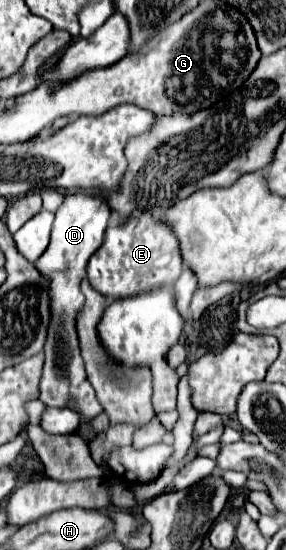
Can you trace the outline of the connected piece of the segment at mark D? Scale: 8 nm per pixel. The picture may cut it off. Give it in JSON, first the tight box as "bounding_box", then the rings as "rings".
{"bounding_box":[35,194,111,420],"rings":[[[95,194],[65,196],[65,202],[55,214],[51,242],[47,250],[41,254],[41,258],[35,262],[37,272],[47,280],[47,286],[49,286],[49,312],[51,312],[47,340],[43,348],[45,364],[43,364],[43,376],[39,382],[39,400],[45,406],[53,406],[53,408],[65,408],[69,402],[75,402],[75,410],[79,410],[81,418],[85,420],[91,420],[97,414],[101,414],[103,408],[95,398],[93,386],[87,382],[87,374],[85,374],[85,366],[79,350],[79,338],[75,330],[79,310],[85,304],[85,296],[79,284],[85,276],[85,266],[91,254],[103,242],[109,214],[111,210],[107,208],[107,204]]]}

